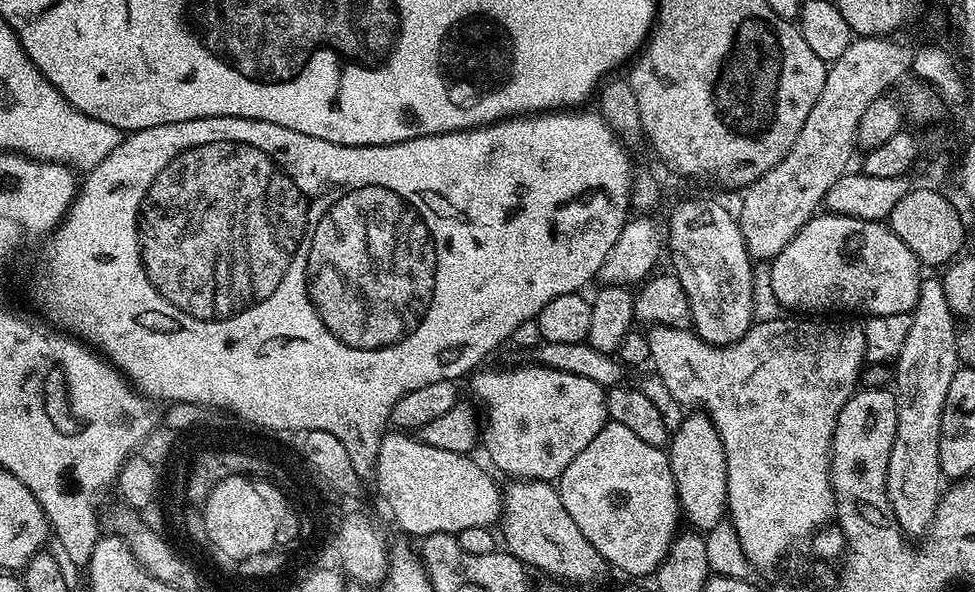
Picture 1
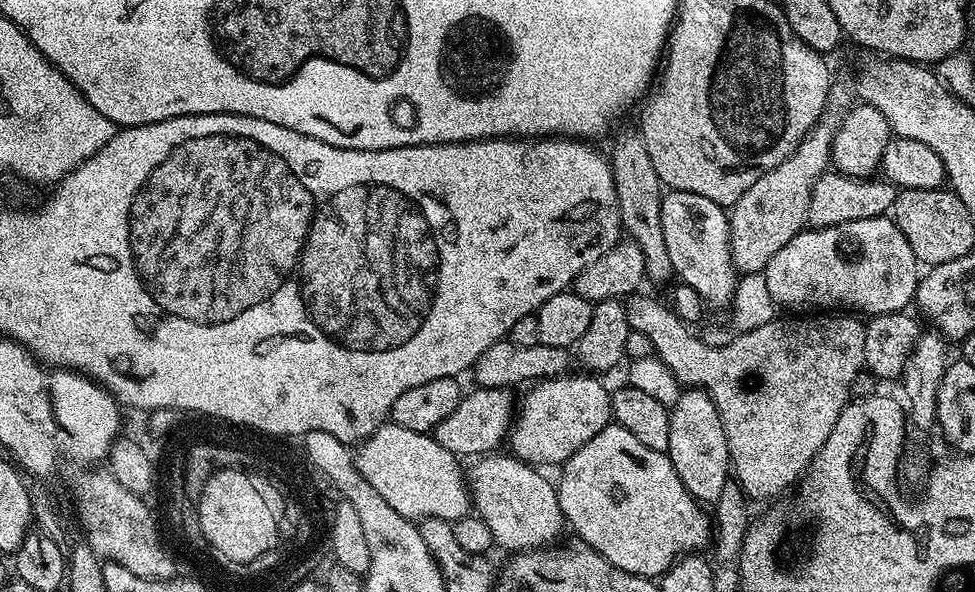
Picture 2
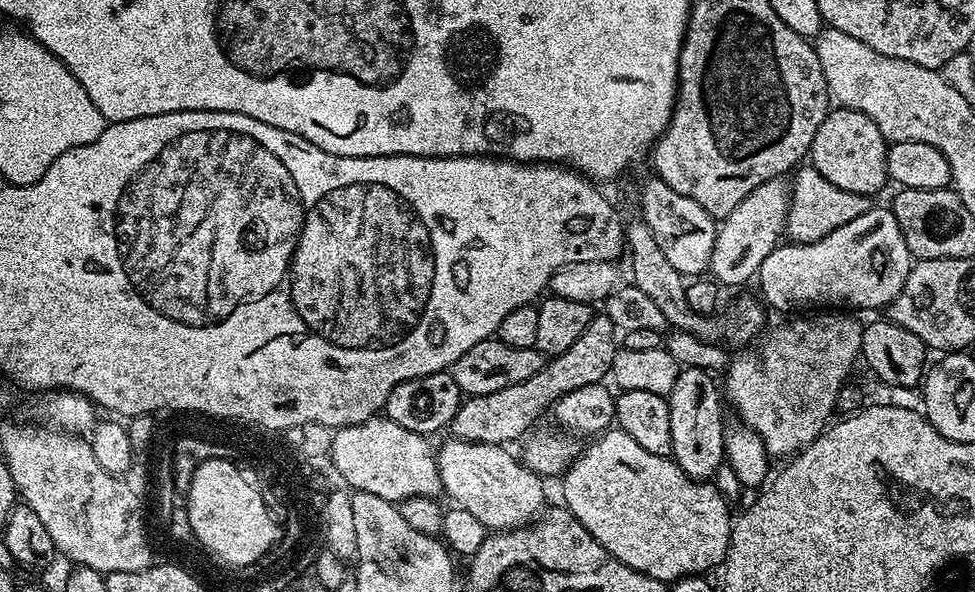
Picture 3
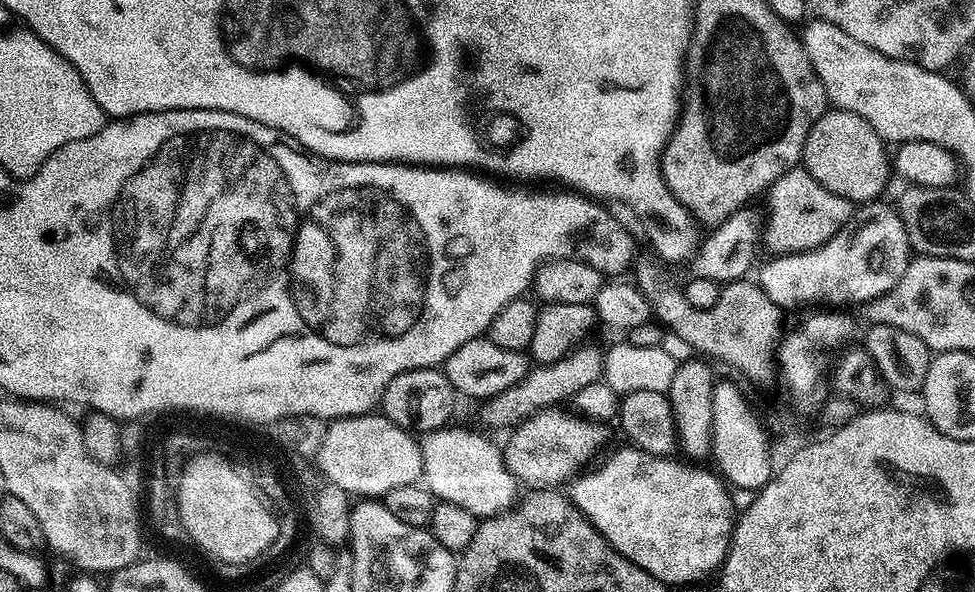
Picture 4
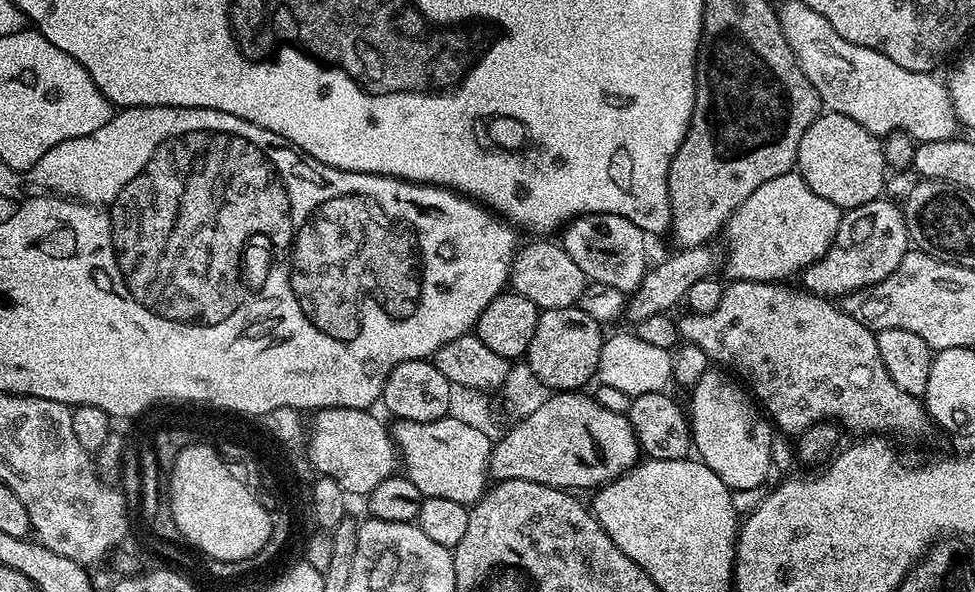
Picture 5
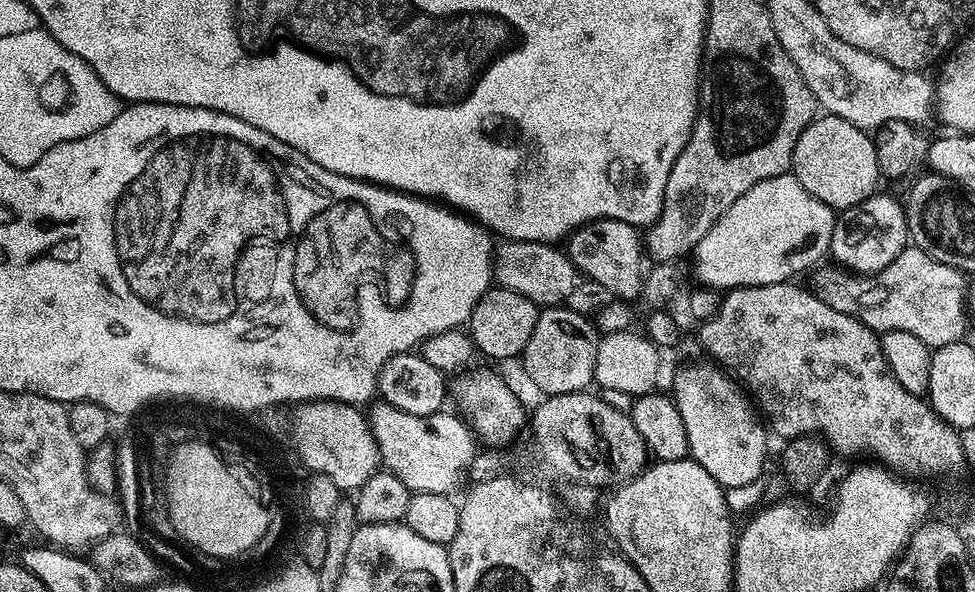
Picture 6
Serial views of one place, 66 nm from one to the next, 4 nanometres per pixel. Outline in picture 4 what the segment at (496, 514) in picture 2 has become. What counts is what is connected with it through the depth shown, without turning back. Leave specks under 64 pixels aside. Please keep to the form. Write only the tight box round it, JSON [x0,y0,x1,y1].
[419,426,518,518]

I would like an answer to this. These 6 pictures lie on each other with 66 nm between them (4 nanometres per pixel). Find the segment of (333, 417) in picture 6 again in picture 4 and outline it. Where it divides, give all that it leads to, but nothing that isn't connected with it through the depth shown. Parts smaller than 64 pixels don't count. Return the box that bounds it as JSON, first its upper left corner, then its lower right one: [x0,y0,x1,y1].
[316,414,424,498]

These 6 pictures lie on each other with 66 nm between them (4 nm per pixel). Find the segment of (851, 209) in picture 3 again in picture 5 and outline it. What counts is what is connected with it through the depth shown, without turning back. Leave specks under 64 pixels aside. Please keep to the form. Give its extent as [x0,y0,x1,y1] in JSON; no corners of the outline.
[724,170,841,282]

